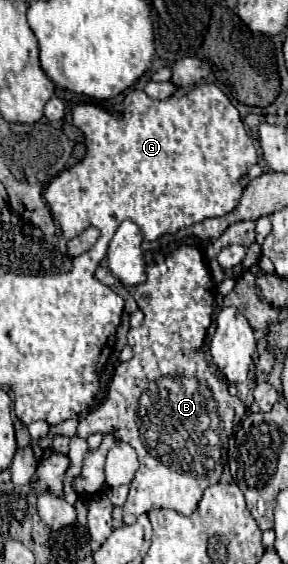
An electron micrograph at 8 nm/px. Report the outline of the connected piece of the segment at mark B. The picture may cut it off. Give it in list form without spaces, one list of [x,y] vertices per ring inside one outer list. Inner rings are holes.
[[[178,247],[162,263],[146,267],[146,281],[136,285],[134,291],[134,299],[144,313],[144,321],[138,329],[130,329],[128,333],[128,345],[134,349],[134,357],[116,367],[106,401],[78,423],[76,437],[88,439],[94,433],[114,435],[116,441],[130,443],[138,453],[140,467],[130,483],[130,493],[122,507],[124,523],[134,523],[138,515],[158,507],[190,515],[204,489],[218,483],[226,463],[228,439],[246,415],[242,401],[230,395],[226,383],[210,371],[202,351],[202,343],[212,321],[212,293],[214,281],[210,279],[204,257],[196,247]]]

